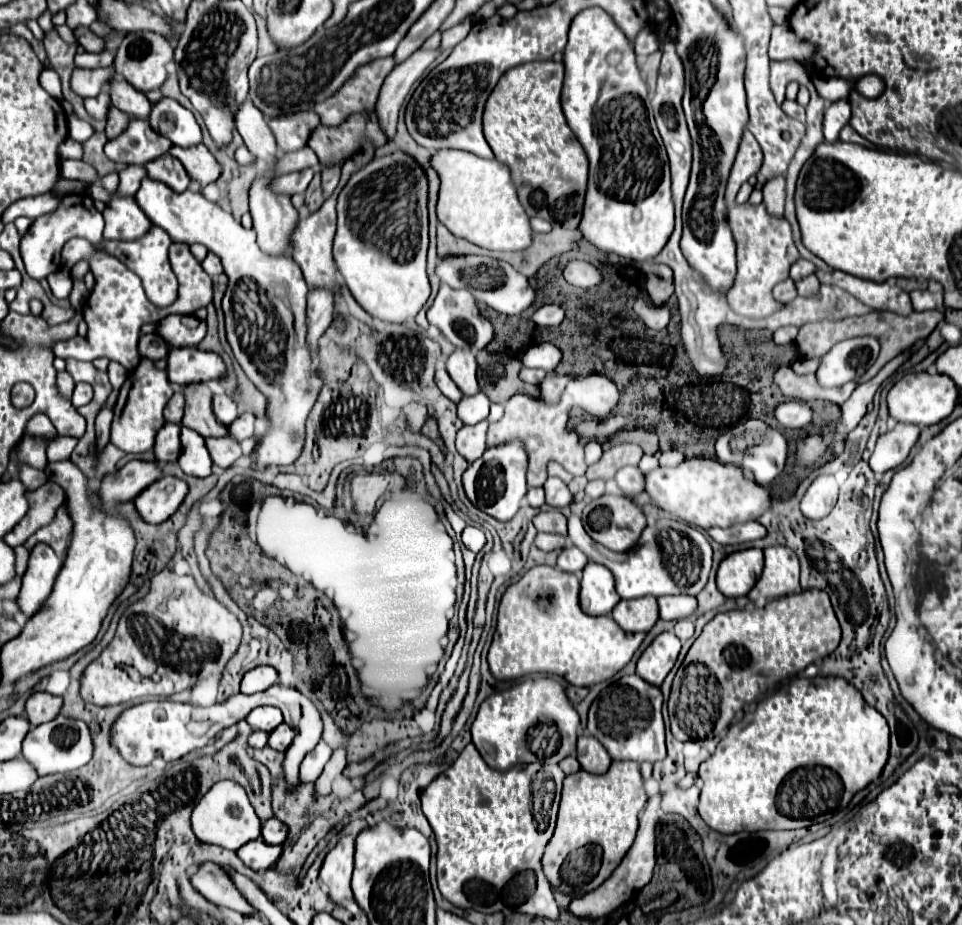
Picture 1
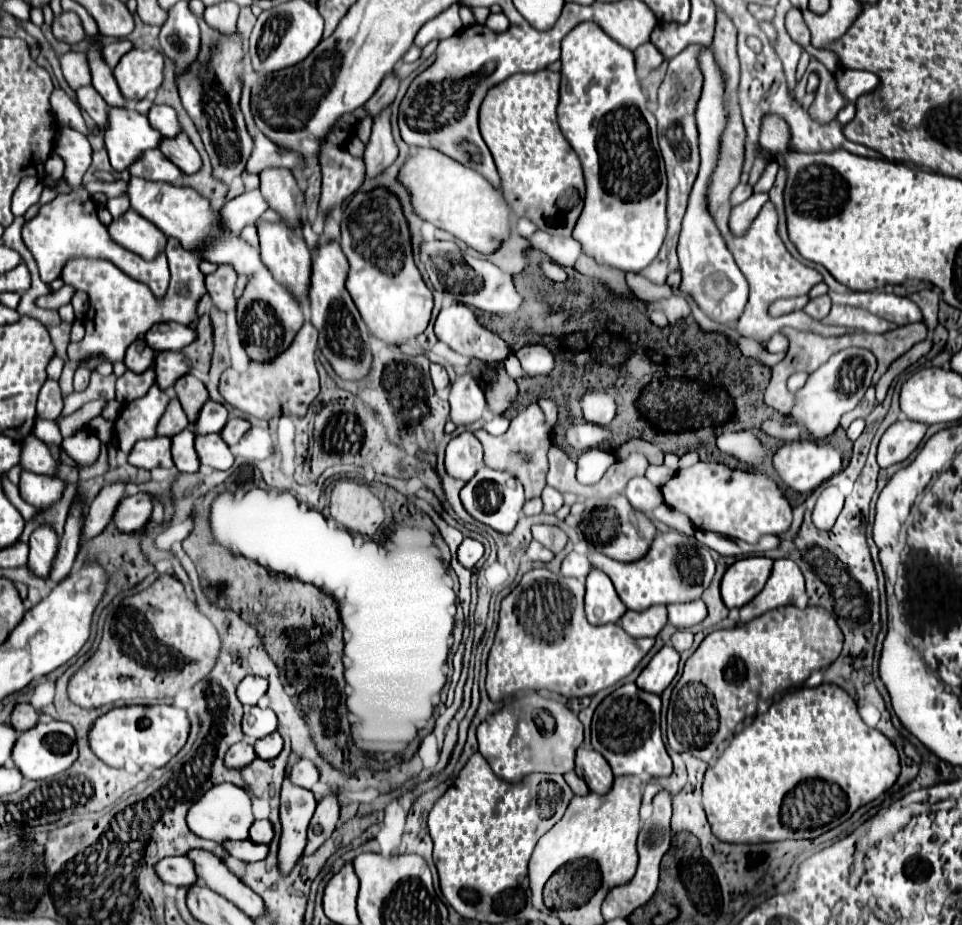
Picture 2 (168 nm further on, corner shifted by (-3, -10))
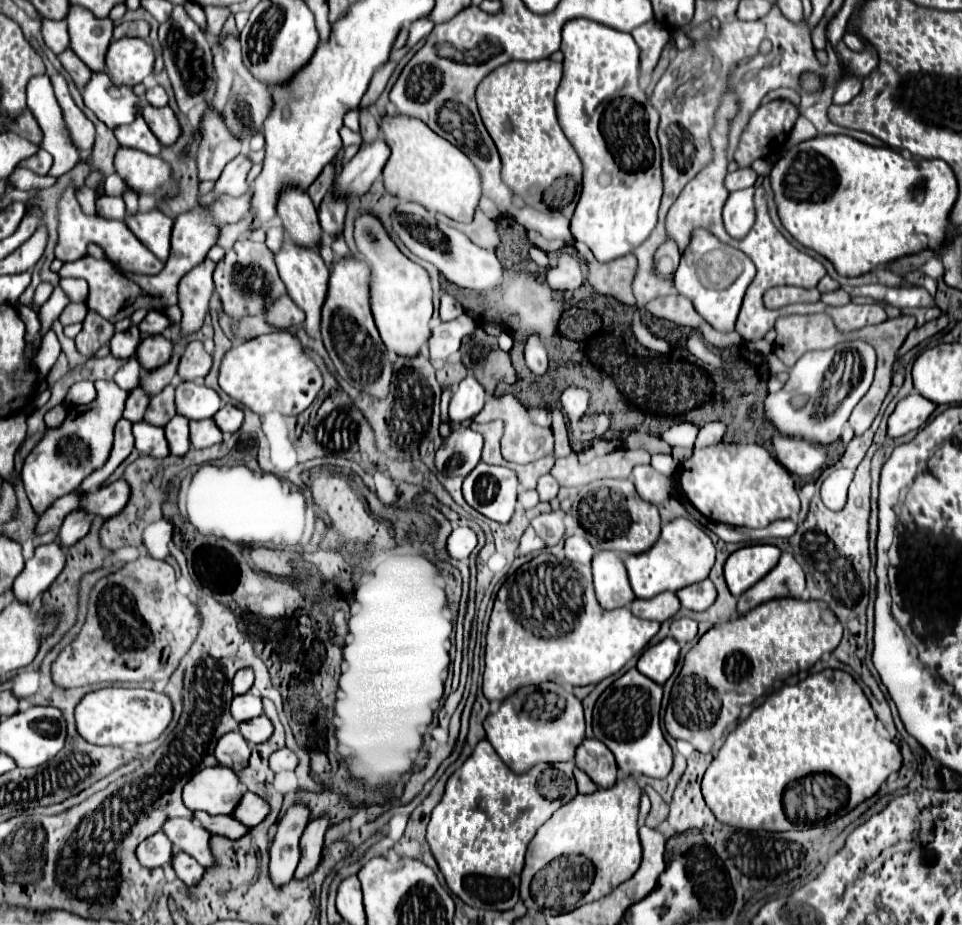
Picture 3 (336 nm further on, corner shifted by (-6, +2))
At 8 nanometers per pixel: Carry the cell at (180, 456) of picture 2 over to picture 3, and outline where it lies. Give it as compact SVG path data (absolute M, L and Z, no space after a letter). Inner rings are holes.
M174 415L166 427L166 441L170 447L172 455L184 455L190 449L190 439L188 439L188 419L184 419L182 415Z

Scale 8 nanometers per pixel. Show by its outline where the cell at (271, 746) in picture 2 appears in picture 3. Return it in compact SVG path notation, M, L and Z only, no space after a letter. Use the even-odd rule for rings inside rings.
M260 715L260 717L254 717L250 721L240 723L240 733L252 745L254 743L264 743L272 735L272 723L270 723L268 717Z

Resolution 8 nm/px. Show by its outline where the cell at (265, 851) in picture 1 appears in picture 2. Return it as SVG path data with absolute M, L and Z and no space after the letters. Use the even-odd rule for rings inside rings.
M249 839L245 843L225 843L225 849L229 855L245 863L257 863L257 861L267 859L269 855L269 845L259 845Z

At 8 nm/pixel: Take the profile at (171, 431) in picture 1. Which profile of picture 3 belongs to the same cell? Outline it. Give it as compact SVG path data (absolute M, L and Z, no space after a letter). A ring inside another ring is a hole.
M138 421L134 427L134 439L136 439L136 449L142 455L150 455L150 457L166 457L168 451L168 443L164 437L164 429Z

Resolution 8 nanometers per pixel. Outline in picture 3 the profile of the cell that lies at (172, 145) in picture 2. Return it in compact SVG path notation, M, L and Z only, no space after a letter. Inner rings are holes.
M146 103L142 109L142 115L162 145L172 145L178 139L180 127L178 127L178 121L174 117L174 111L168 105L154 107L154 105Z

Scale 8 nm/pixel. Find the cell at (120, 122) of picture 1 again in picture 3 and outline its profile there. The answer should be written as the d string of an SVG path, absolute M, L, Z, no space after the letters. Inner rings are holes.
M72 49L62 51L62 53L58 55L58 59L60 59L62 67L68 71L68 75L74 79L74 83L76 83L78 89L84 87L84 83L88 83L88 71L90 71L90 69L74 55Z

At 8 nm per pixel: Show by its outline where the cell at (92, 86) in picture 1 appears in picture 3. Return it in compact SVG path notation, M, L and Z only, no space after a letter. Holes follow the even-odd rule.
M42 19L40 21L40 31L44 37L44 43L58 55L60 51L64 51L64 47L68 47L68 31L66 31L66 23L64 19L54 21L54 19Z

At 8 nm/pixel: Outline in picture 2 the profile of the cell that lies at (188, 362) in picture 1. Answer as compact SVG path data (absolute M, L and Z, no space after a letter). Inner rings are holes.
M163 351L163 353L157 353L153 369L157 373L157 385L163 391L173 387L177 379L185 377L191 371L191 367L187 363L187 357L181 351Z

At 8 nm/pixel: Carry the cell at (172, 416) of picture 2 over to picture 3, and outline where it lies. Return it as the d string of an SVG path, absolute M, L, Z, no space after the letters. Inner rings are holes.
M174 385L164 387L158 395L150 397L148 409L144 413L144 421L156 427L164 427L176 415L174 409Z

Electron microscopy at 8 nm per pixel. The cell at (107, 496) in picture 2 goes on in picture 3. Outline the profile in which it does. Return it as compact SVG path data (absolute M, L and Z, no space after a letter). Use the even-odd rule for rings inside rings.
M76 509L66 515L66 519L58 531L56 541L60 543L60 547L68 549L72 543L76 543L80 537L84 537L88 533L88 527L90 527L90 523L86 521L86 513Z

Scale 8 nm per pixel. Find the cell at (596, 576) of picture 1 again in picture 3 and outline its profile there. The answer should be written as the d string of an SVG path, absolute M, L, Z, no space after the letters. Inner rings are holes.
M600 551L592 559L596 597L604 609L616 609L632 603L636 595L630 589L626 567L616 551Z

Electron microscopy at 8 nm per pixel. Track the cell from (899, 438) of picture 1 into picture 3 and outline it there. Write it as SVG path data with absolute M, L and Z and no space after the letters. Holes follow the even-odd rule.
M910 393L902 401L898 401L894 413L888 419L888 435L890 437L902 437L908 431L920 429L926 419L932 415L936 405L922 397L920 393Z

